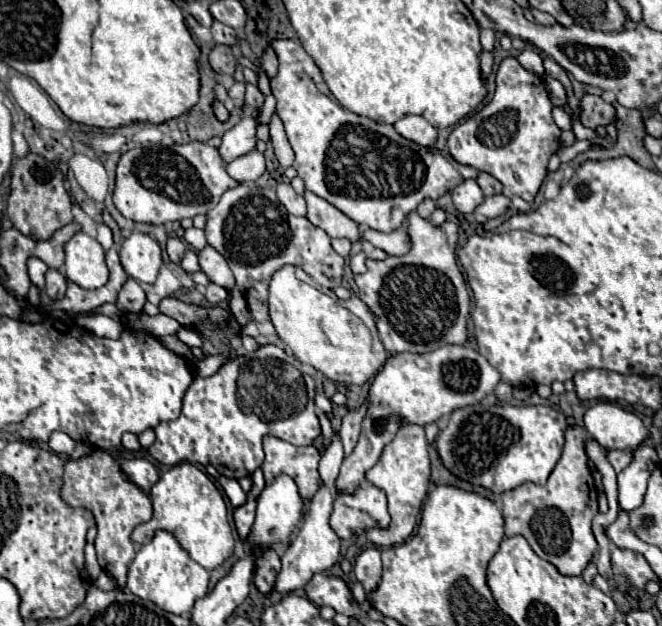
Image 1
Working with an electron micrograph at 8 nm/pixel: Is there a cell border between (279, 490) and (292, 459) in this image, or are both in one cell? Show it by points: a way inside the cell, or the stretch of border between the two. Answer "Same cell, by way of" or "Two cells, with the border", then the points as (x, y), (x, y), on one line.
Two cells, with the border (266, 485), (272, 484), (275, 478), (281, 477), (282, 475), (289, 476), (289, 478), (292, 478), (295, 481), (302, 503), (304, 503), (306, 507)

